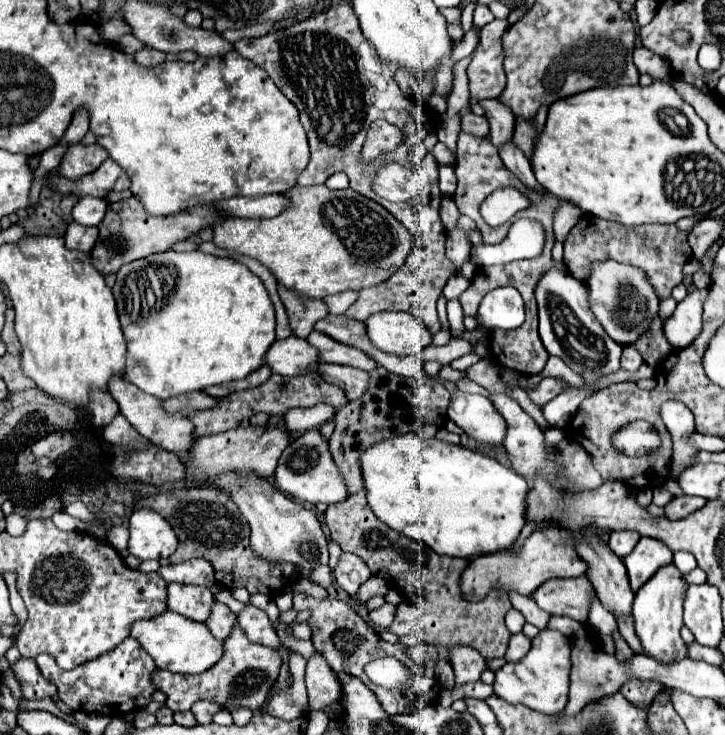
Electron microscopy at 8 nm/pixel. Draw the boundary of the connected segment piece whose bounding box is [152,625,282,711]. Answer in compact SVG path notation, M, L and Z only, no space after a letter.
M236 625L234 631L230 633L230 637L224 641L224 655L222 659L208 671L200 673L200 675L182 675L182 673L172 673L166 669L156 669L152 673L152 683L156 685L156 689L164 691L168 695L166 705L172 711L190 711L190 707L200 701L200 699L216 699L220 703L220 707L224 709L234 709L234 707L250 707L252 711L258 711L282 665L282 657L276 649L252 643L244 631L240 631L240 627Z

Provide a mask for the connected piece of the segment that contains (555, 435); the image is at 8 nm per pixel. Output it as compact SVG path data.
M549 427L544 433L548 449L552 449L557 442L560 442L565 437L564 434L565 433L562 429L558 429L557 427Z

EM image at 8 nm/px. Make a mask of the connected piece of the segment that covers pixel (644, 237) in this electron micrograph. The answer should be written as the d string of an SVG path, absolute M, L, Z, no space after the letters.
M584 215L572 227L564 243L564 265L572 277L584 281L588 277L588 267L596 261L614 259L618 263L634 265L642 269L652 283L658 299L668 299L672 289L682 283L682 267L692 257L688 243L690 231L680 231L676 225L636 225L624 227L620 223L596 219L594 215Z

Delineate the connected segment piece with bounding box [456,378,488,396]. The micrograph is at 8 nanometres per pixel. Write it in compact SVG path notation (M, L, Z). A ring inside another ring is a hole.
M468 378L458 380L456 382L456 386L460 391L464 393L481 394L483 396L488 396L488 392L485 391L483 387Z

